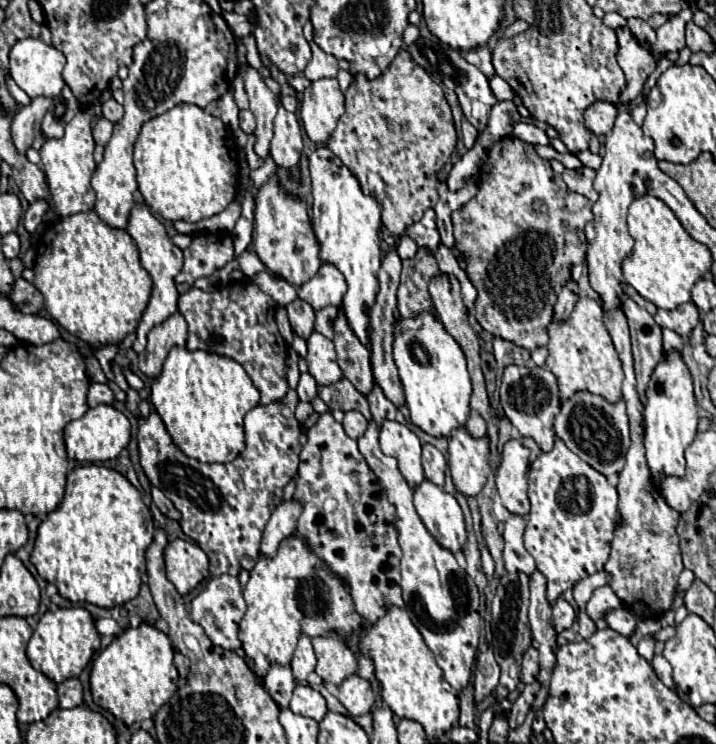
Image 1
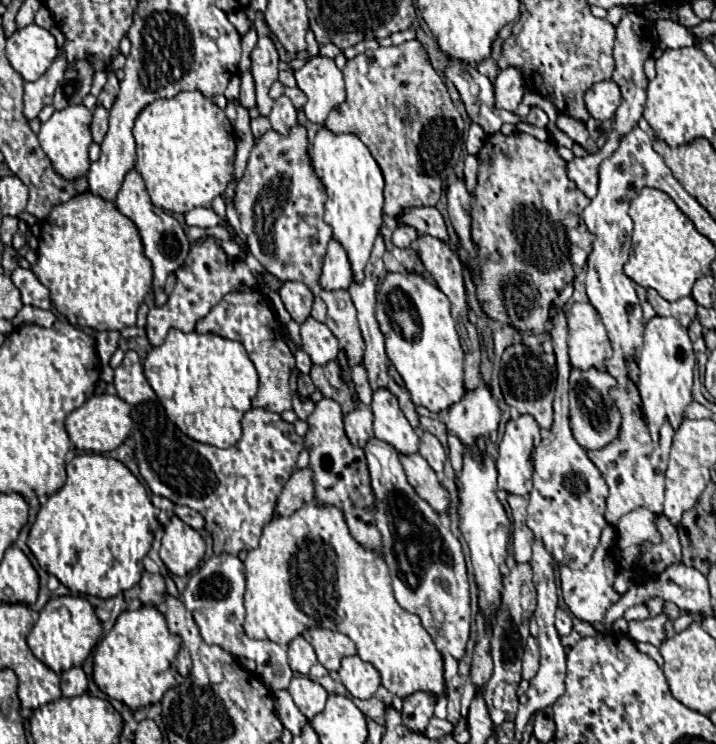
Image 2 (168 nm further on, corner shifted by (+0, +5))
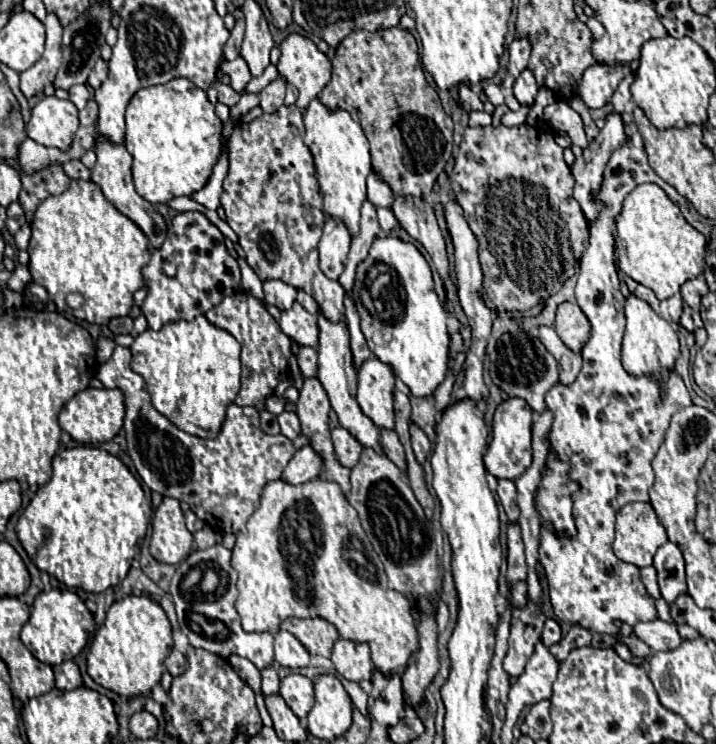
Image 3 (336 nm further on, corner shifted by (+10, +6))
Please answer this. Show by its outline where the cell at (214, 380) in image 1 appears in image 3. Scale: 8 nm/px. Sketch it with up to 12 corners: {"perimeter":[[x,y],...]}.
{"perimeter":[[204,315],[150,327],[132,369],[178,429],[216,437],[240,343]]}

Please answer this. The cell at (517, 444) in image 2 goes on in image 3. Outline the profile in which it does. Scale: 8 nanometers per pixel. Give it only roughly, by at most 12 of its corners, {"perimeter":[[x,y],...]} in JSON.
{"perimeter":[[524,399],[496,407],[486,469],[518,479],[532,463],[532,409]]}

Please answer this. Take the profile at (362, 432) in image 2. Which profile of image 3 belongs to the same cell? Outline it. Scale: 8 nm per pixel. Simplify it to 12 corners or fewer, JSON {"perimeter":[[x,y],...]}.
{"perimeter":[[342,427],[332,429],[338,461],[352,469],[362,445]]}

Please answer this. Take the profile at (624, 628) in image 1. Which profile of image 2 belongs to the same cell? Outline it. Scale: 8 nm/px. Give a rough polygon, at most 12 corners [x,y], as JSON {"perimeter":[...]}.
{"perimeter":[[667,616],[628,622],[628,636],[634,642],[664,642]]}

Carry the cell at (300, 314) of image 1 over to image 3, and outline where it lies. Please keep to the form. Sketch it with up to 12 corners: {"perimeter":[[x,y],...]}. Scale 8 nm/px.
{"perimeter":[[264,281],[264,297],[280,311],[296,301],[296,289],[284,281]]}

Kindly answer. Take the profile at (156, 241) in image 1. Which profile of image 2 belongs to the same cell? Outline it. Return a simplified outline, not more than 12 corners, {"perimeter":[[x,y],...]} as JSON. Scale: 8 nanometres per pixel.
{"perimeter":[[130,170],[114,204],[136,224],[154,268],[154,306],[190,252],[182,226]]}

